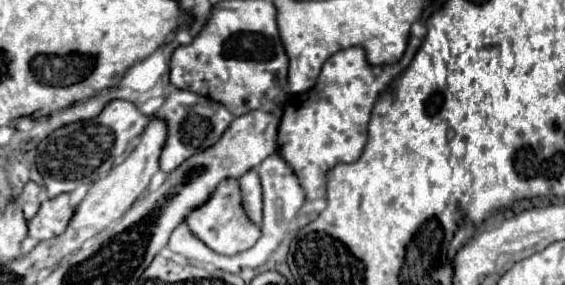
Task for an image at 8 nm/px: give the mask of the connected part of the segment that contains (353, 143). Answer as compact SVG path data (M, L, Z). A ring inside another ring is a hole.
M410 37L404 57L396 65L370 65L364 59L364 49L350 47L334 53L322 67L318 83L300 95L292 95L284 107L278 127L278 155L292 167L306 199L326 197L326 173L338 163L352 163L360 157L366 137L370 109L378 95L398 77L412 61L420 47L420 39Z

